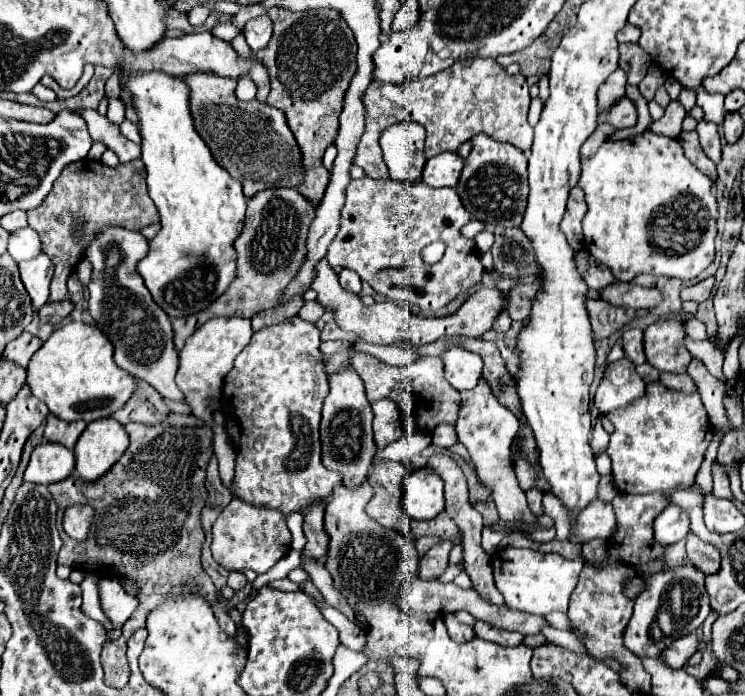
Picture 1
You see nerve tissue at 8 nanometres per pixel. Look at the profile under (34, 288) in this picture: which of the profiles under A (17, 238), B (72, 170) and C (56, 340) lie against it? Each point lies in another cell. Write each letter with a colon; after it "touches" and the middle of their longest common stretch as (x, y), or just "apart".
A: touches (30, 258)
B: touches (52, 273)
C: apart

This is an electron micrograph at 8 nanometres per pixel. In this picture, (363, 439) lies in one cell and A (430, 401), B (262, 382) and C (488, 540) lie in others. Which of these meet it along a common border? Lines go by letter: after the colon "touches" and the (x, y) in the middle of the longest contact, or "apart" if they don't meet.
A: touches (362, 381)
B: touches (320, 435)
C: apart

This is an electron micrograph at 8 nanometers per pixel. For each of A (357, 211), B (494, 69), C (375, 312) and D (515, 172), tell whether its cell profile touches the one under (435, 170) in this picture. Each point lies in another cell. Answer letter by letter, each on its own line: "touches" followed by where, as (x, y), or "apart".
A: touches (434, 186)
B: touches (441, 153)
C: apart
D: touches (460, 174)

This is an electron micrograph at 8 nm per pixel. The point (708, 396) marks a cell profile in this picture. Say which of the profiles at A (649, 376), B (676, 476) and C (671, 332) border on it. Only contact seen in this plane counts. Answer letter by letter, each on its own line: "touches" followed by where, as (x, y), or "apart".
A: apart
B: touches (705, 409)
C: touches (688, 364)

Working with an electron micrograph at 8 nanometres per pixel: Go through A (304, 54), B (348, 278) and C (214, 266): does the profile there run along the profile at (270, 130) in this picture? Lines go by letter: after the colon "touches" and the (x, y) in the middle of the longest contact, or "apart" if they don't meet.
A: touches (293, 136)
B: apart
C: touches (207, 145)

